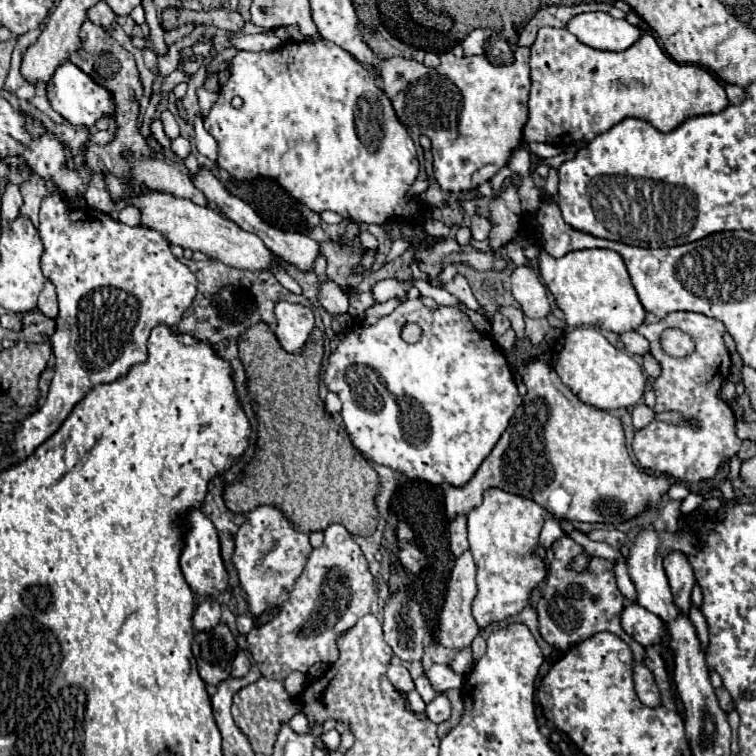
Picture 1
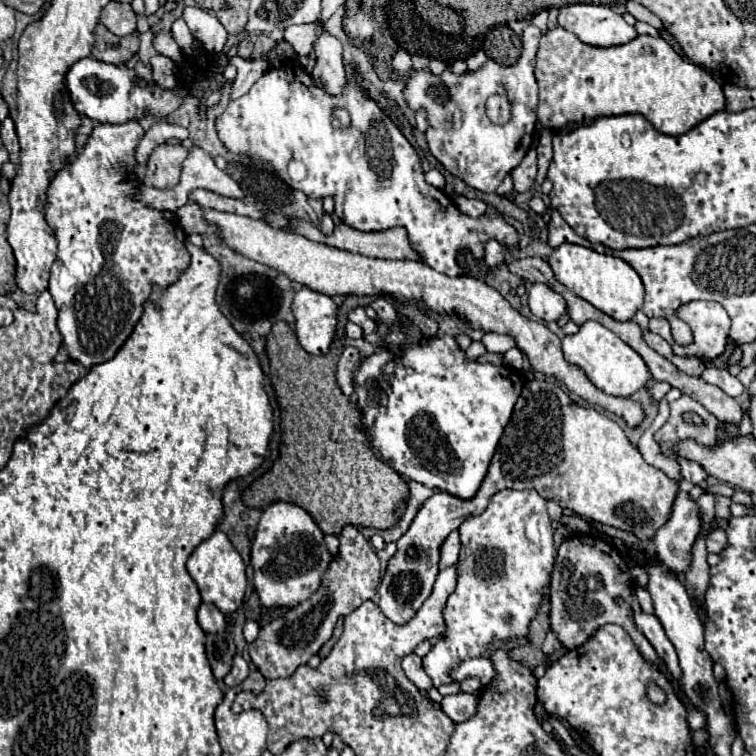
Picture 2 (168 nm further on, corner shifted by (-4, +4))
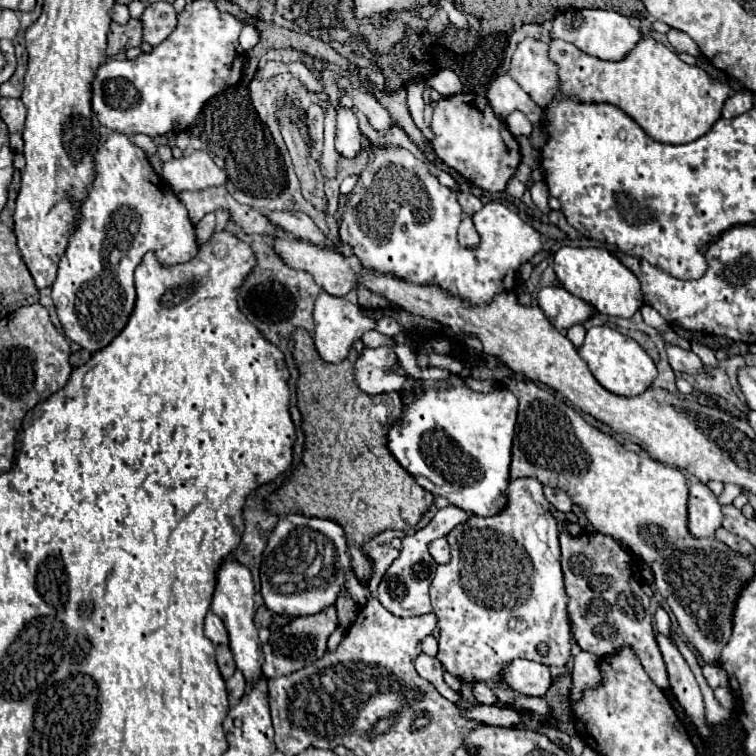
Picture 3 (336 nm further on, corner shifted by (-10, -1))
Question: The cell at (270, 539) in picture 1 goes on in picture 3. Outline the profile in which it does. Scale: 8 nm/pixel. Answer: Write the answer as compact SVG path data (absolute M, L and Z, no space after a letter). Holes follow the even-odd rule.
M293 513L283 517L273 529L273 533L269 535L267 547L263 551L263 563L261 563L261 595L271 613L291 615L291 617L317 615L335 603L339 589L345 583L345 571L349 569L351 569L351 557L349 557L349 547L347 547L343 527L329 519L305 517Z

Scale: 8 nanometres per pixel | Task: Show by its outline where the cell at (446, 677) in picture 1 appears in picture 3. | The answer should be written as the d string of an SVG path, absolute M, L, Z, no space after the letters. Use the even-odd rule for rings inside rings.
M515 659L507 667L507 671L503 671L503 681L523 695L545 697L553 683L553 677L549 673L549 667L543 663Z

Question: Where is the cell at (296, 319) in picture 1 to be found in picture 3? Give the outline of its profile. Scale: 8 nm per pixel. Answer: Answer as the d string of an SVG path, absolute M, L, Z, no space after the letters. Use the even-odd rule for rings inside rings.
M325 291L315 301L313 319L315 319L315 333L313 333L315 347L327 363L341 363L349 355L351 345L357 339L361 339L365 331L371 329L371 317L367 317L359 305L353 305L345 297L335 297Z

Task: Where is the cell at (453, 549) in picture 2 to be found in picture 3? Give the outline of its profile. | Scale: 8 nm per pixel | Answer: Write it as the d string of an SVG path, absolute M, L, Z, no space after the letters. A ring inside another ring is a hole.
M445 537L429 543L429 553L437 563L449 563L449 543Z

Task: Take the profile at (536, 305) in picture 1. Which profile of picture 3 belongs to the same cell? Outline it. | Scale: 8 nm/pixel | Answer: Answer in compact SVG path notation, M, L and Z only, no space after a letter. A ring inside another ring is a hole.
M543 287L539 291L539 305L543 307L551 325L559 331L585 323L595 313L591 303L571 295L563 287Z

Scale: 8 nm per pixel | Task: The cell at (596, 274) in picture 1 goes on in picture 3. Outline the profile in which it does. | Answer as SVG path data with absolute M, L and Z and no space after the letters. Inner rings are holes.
M561 247L553 255L553 271L559 283L575 297L591 303L599 313L613 317L633 317L643 305L643 293L639 279L607 249L597 247Z

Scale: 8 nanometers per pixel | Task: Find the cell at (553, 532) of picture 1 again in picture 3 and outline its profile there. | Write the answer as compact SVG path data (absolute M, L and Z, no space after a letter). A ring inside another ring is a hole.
M543 487L543 493L545 493L545 497L547 497L547 501L557 509L557 511L563 511L563 513L569 513L571 511L571 499L569 499L569 495L565 493L565 491L561 491L561 489L553 489L553 487Z

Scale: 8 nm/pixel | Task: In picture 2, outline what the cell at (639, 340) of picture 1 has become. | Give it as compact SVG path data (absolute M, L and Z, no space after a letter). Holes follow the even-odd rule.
M645 330L645 332L643 332L643 340L645 340L645 344L647 344L649 348L653 348L657 354L661 354L661 356L665 356L665 358L673 356L671 346L669 346L661 336L657 336L657 334L653 334L653 332Z

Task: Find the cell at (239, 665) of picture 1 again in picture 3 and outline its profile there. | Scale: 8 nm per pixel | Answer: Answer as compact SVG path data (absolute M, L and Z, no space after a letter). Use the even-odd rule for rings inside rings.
M237 669L237 671L227 679L227 691L229 691L229 695L231 695L233 699L241 699L241 695L245 693L245 687L247 687L245 677L243 677L243 673Z

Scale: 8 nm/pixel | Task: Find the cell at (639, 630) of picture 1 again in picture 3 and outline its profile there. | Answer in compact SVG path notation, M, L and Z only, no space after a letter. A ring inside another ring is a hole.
M657 635L657 643L659 643L659 649L661 649L665 665L667 665L669 683L671 683L671 691L673 691L675 699L679 701L679 705L685 709L685 713L697 727L701 739L707 741L709 739L709 723L705 719L703 695L695 681L693 671L689 669L687 661L681 657L679 649L667 637Z

